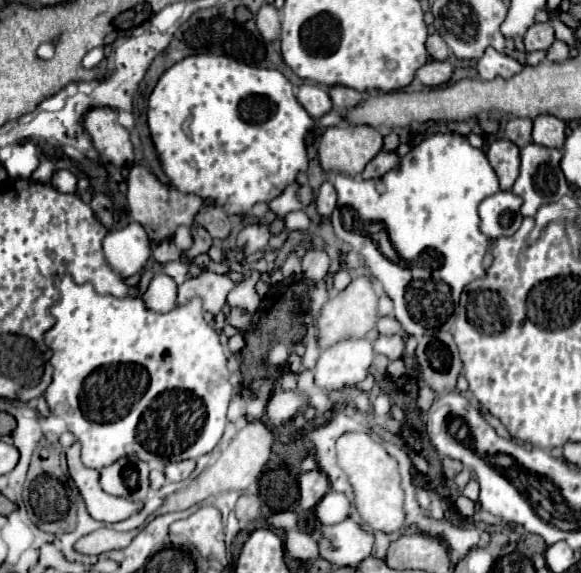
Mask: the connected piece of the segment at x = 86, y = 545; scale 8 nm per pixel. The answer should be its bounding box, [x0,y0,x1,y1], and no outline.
[75,527,137,555]

